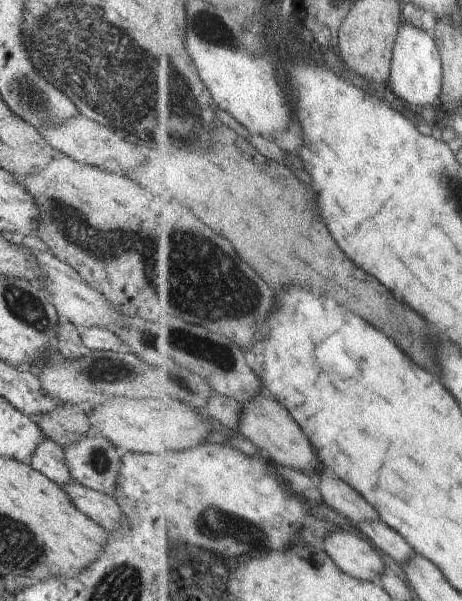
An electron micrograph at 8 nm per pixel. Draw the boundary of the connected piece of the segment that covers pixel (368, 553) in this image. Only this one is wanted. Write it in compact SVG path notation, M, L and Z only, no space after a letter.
M331 528L325 547L342 569L354 577L378 581L390 572L384 555L379 551L380 547L374 541L360 537L358 533L334 531Z

